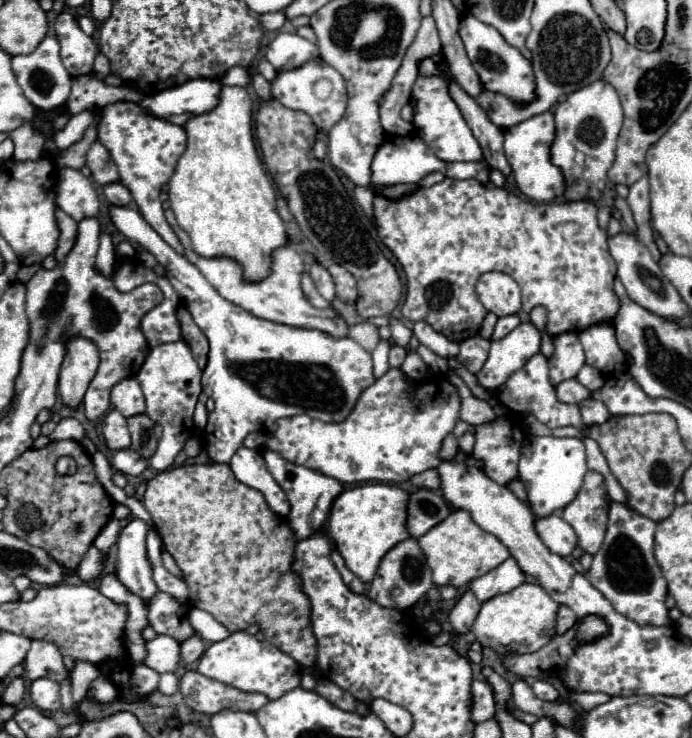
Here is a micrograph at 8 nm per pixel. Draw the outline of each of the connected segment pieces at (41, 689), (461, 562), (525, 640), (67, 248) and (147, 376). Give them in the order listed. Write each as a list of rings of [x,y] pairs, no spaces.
[[[36,679],[30,685],[30,697],[42,711],[60,709],[60,687],[52,679]]]
[[[452,511],[440,525],[432,527],[424,537],[420,537],[418,545],[426,555],[428,567],[432,569],[432,579],[438,587],[462,587],[476,577],[482,577],[484,573],[496,569],[510,557],[508,549],[494,535],[482,531],[466,511]]]
[[[522,583],[510,593],[496,595],[482,603],[482,609],[472,625],[472,633],[476,641],[484,647],[494,649],[500,655],[516,653],[534,653],[542,649],[554,635],[556,635],[556,615],[558,603],[550,599],[550,595],[536,583]]]
[[[56,211],[56,217],[58,217],[58,227],[60,227],[60,241],[58,241],[58,249],[54,253],[54,257],[58,261],[62,261],[70,251],[72,251],[72,245],[76,243],[76,229],[78,229],[78,223],[72,221],[72,217],[68,217],[64,211]]]
[[[184,341],[154,347],[138,373],[138,381],[146,399],[146,415],[154,423],[160,423],[164,429],[158,449],[150,459],[150,467],[154,467],[156,471],[166,471],[168,467],[172,467],[174,457],[184,447],[184,443],[180,443],[182,433],[194,429],[192,413],[196,409],[198,395],[202,393],[200,377],[202,377],[202,371],[196,365],[196,359],[192,357],[192,351],[188,349],[188,345],[184,345]]]

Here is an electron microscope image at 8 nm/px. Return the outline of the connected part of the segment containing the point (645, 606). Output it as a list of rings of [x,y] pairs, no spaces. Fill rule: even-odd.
[[[610,503],[606,539],[594,555],[586,577],[624,617],[636,621],[638,625],[670,627],[672,619],[668,617],[668,609],[664,605],[668,589],[662,569],[654,559],[654,531],[656,523],[652,519],[634,513],[624,503]]]

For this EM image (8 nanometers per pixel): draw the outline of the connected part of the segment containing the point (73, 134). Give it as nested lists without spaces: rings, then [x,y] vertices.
[[[82,111],[78,115],[72,115],[70,121],[66,123],[66,127],[54,135],[56,147],[60,151],[64,151],[70,145],[74,145],[76,141],[80,141],[84,131],[86,131],[86,127],[92,123],[92,119],[94,119],[94,111]]]

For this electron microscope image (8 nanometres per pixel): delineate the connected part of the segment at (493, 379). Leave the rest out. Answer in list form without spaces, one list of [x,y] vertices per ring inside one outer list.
[[[520,323],[504,339],[492,341],[488,361],[476,375],[480,385],[488,391],[498,389],[514,371],[540,351],[540,345],[542,333],[532,323]]]

